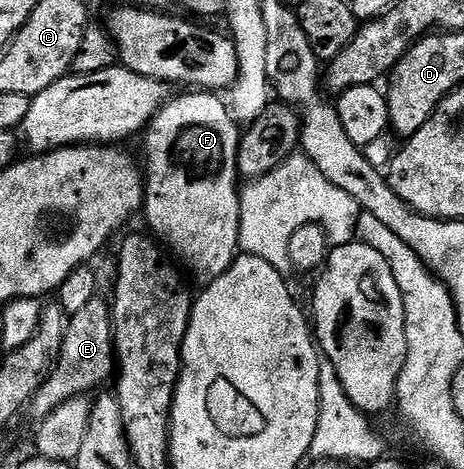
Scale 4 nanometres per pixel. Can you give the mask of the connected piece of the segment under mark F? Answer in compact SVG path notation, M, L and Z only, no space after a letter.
M185 91L182 97L174 96L166 101L158 113L149 122L144 130L143 138L145 137L145 161L143 160L143 182L145 185L145 200L143 202L143 214L145 213L145 221L154 229L152 232L166 246L170 245L199 276L205 277L206 282L214 281L219 275L223 275L233 266L233 262L239 256L239 227L241 226L241 195L233 197L234 191L239 189L239 174L237 171L238 147L240 145L241 129L233 114L228 107L228 104L219 99L216 94L209 91Z

